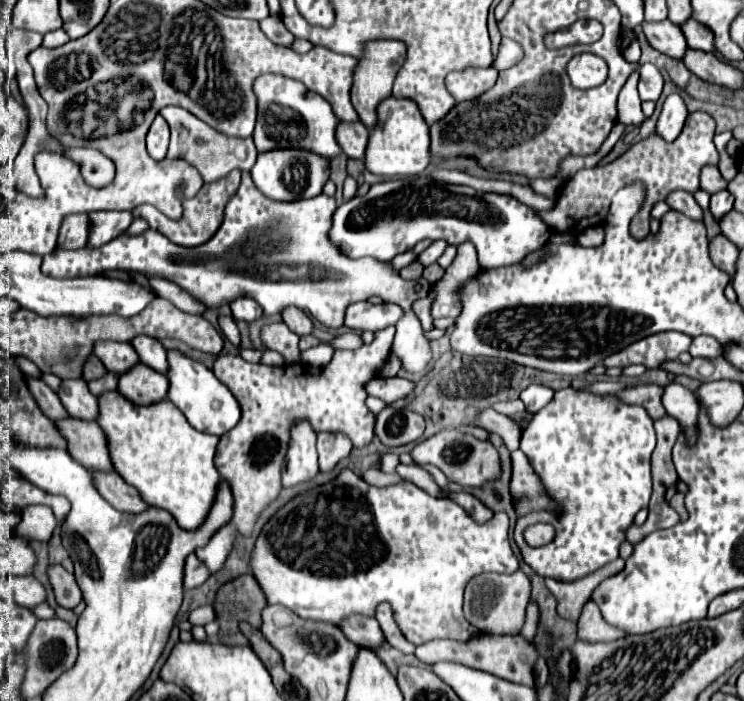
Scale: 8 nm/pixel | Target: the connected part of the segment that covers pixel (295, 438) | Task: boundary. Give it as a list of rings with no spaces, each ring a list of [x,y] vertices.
[[[300,421],[292,427],[292,441],[286,455],[286,467],[282,473],[284,487],[296,487],[308,483],[318,475],[316,433],[308,421]]]

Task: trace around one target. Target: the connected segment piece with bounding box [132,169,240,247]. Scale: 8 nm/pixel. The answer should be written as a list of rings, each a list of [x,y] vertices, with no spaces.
[[[234,169],[232,173],[228,173],[228,175],[226,175],[224,179],[220,179],[220,181],[206,183],[206,185],[198,191],[198,195],[196,195],[194,199],[188,199],[188,201],[184,203],[184,217],[182,217],[180,221],[168,219],[164,213],[156,211],[156,207],[152,207],[152,205],[140,205],[140,207],[136,207],[132,213],[134,213],[134,217],[140,217],[140,215],[142,215],[142,217],[150,223],[152,229],[160,231],[164,237],[168,237],[168,239],[170,239],[172,243],[176,243],[176,245],[182,245],[182,247],[202,245],[202,243],[206,243],[206,241],[218,231],[218,227],[220,227],[220,223],[222,223],[224,207],[226,207],[228,199],[234,195],[234,191],[238,189],[238,185],[240,185],[240,171],[238,171],[238,169]]]

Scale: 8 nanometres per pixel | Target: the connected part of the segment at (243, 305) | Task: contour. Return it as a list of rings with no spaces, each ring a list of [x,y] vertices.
[[[248,297],[244,299],[236,299],[230,303],[230,309],[232,309],[232,315],[236,321],[246,321],[246,323],[252,323],[256,321],[258,317],[262,317],[262,311],[260,311],[260,305]]]

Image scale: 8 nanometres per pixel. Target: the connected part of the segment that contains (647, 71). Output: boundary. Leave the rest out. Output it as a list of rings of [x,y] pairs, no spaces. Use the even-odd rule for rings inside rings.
[[[644,63],[640,69],[640,83],[638,83],[638,93],[642,101],[658,101],[662,95],[664,87],[664,77],[652,63]]]

